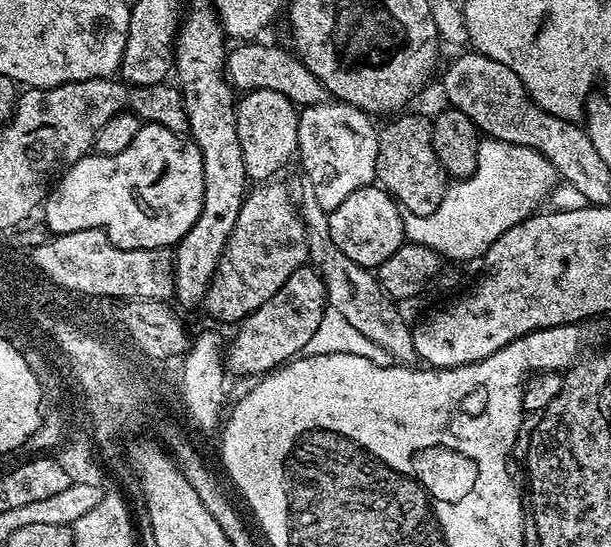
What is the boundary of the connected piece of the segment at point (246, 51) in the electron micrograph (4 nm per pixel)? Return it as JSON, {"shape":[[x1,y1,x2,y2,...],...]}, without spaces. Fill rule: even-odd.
{"shape":[[240,43,236,50,229,52,226,57,226,76,236,91,251,91,253,89,269,89,278,91,290,99,293,106,319,105,325,100,324,84,318,80,300,60,295,52,287,53,284,49,272,45,267,49,260,43]]}

